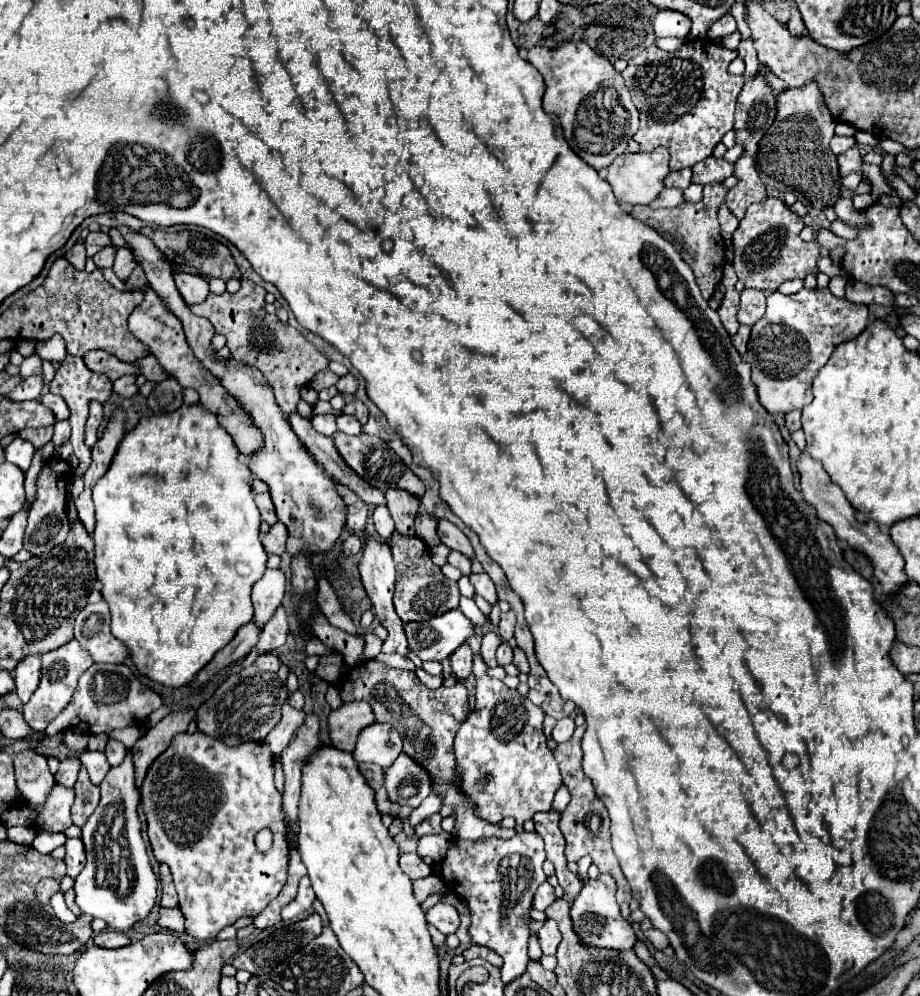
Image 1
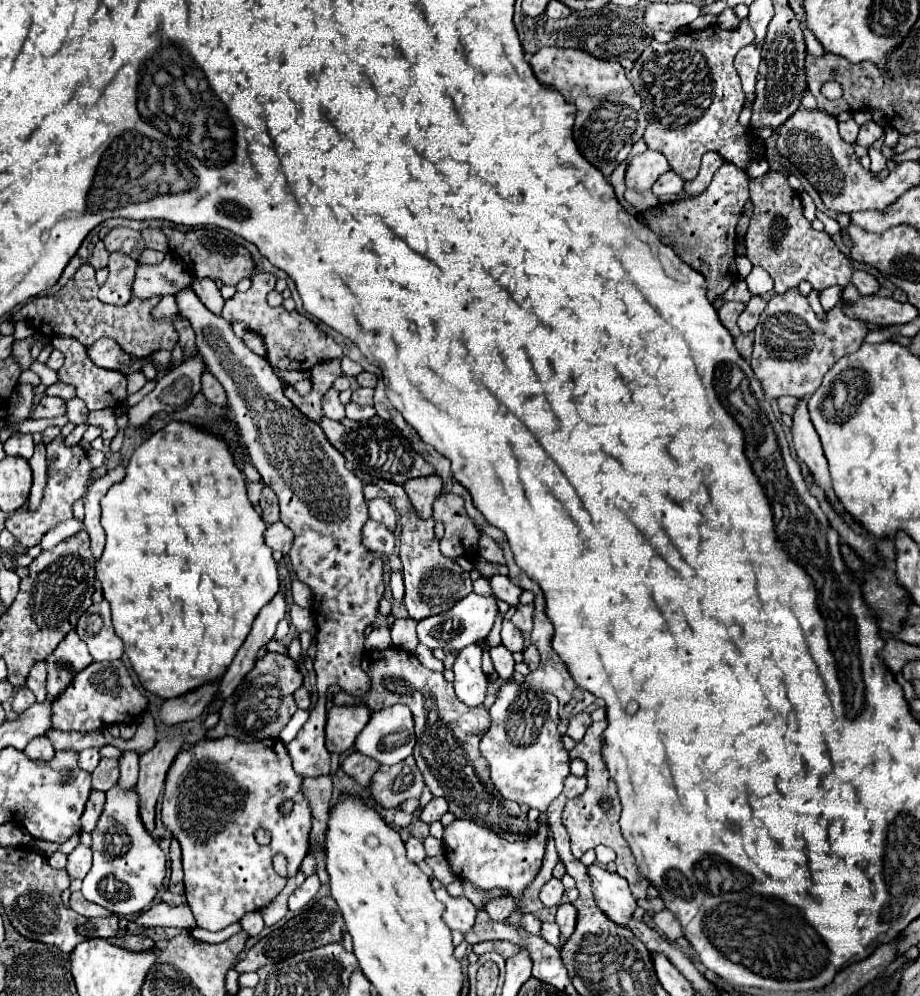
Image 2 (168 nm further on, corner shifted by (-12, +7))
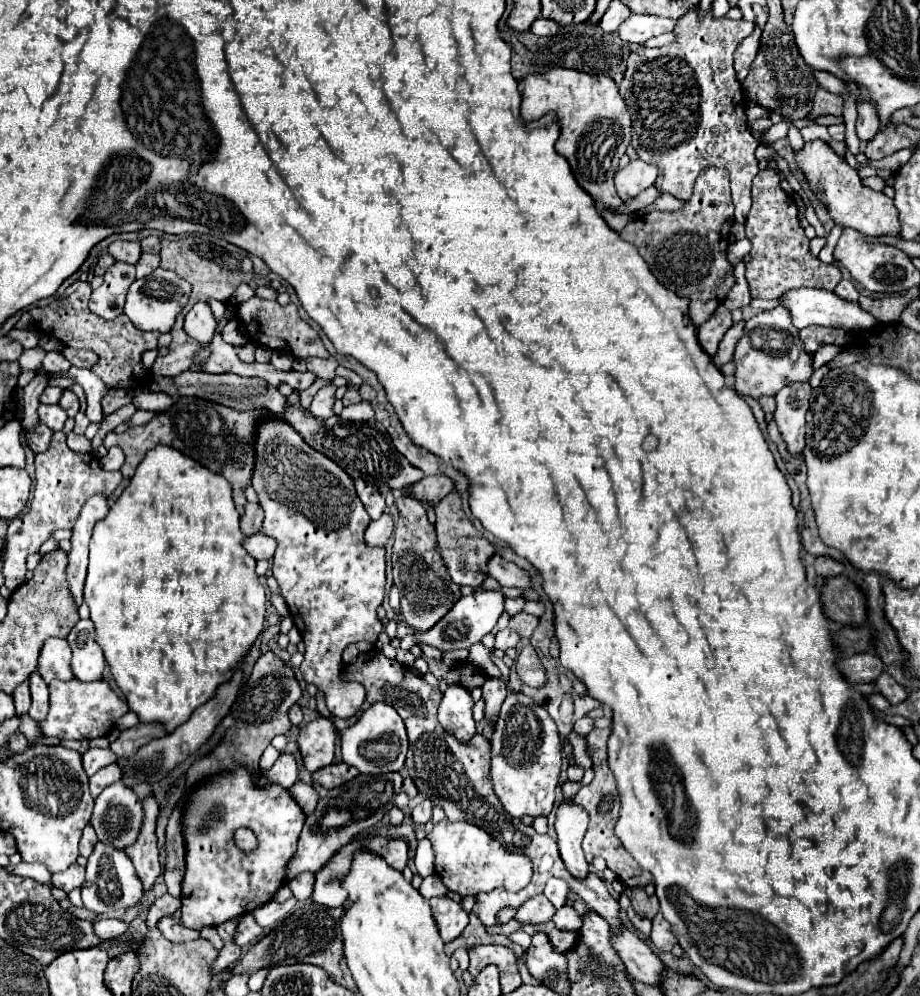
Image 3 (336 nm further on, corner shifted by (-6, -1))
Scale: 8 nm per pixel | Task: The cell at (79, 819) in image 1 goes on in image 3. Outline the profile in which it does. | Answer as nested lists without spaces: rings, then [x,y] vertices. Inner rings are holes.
[[[87,825],[85,831],[83,831],[83,837],[81,837],[81,843],[79,843],[79,855],[83,855],[87,859],[93,853],[95,843],[97,843],[97,835],[95,835],[93,827]]]

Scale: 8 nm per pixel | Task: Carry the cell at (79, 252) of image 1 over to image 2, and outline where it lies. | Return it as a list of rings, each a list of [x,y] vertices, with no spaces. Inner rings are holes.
[[[99,241],[99,243],[93,247],[93,253],[91,253],[89,263],[91,263],[95,269],[101,269],[101,267],[107,265],[107,259],[109,259],[109,251],[107,251],[105,245]]]

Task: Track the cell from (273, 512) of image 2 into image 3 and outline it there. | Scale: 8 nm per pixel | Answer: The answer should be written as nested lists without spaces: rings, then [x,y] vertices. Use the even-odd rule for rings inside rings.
[[[247,503],[245,505],[245,513],[241,517],[241,533],[245,535],[253,535],[261,529],[263,523],[263,509],[259,503]]]

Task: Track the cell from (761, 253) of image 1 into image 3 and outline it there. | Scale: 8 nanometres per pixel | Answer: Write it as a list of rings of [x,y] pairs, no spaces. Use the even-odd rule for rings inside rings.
[[[775,169],[759,171],[753,179],[753,207],[745,221],[745,233],[751,241],[751,261],[745,263],[745,279],[749,283],[751,297],[777,299],[787,289],[815,287],[833,291],[841,281],[837,265],[825,265],[809,253],[809,239],[799,225],[799,209],[795,199],[779,187],[779,173]]]

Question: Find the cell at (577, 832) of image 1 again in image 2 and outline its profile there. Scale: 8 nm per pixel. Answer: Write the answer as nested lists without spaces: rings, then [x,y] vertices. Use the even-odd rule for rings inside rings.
[[[599,721],[599,723],[591,723],[591,727],[587,729],[585,737],[575,745],[575,755],[579,759],[585,761],[587,765],[587,789],[585,793],[581,793],[579,797],[575,797],[571,803],[567,803],[565,811],[563,811],[563,823],[569,831],[571,837],[571,851],[577,859],[581,859],[581,855],[589,849],[595,849],[597,845],[607,845],[617,853],[617,873],[621,877],[625,877],[629,881],[631,893],[635,899],[643,899],[647,895],[647,883],[643,883],[641,875],[637,873],[637,865],[635,865],[635,857],[627,845],[627,841],[621,835],[621,827],[619,827],[619,813],[621,813],[621,803],[617,797],[617,787],[609,777],[609,771],[601,759],[601,733],[607,727],[607,721]]]

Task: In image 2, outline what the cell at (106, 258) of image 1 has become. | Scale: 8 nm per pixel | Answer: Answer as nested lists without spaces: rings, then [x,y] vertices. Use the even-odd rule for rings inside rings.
[[[111,253],[109,279],[99,289],[99,299],[111,305],[125,305],[131,299],[131,285],[137,261],[125,253]]]

